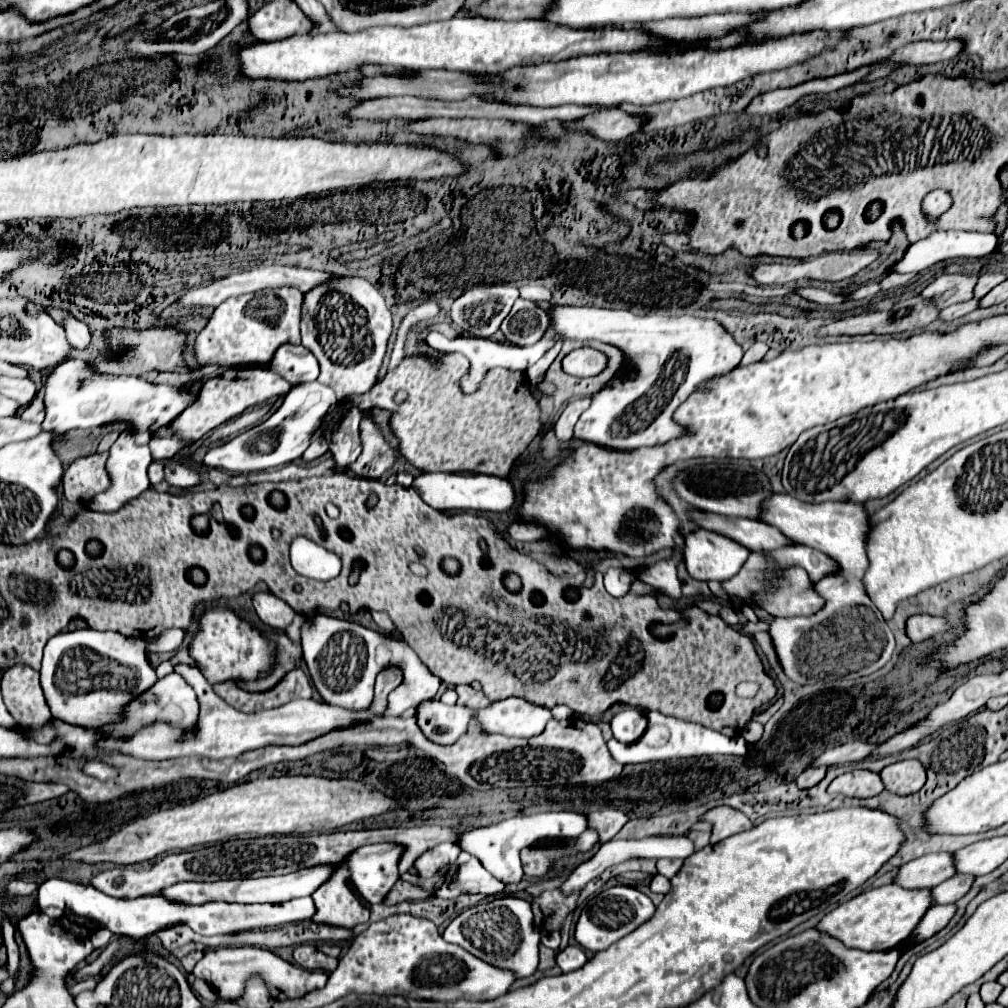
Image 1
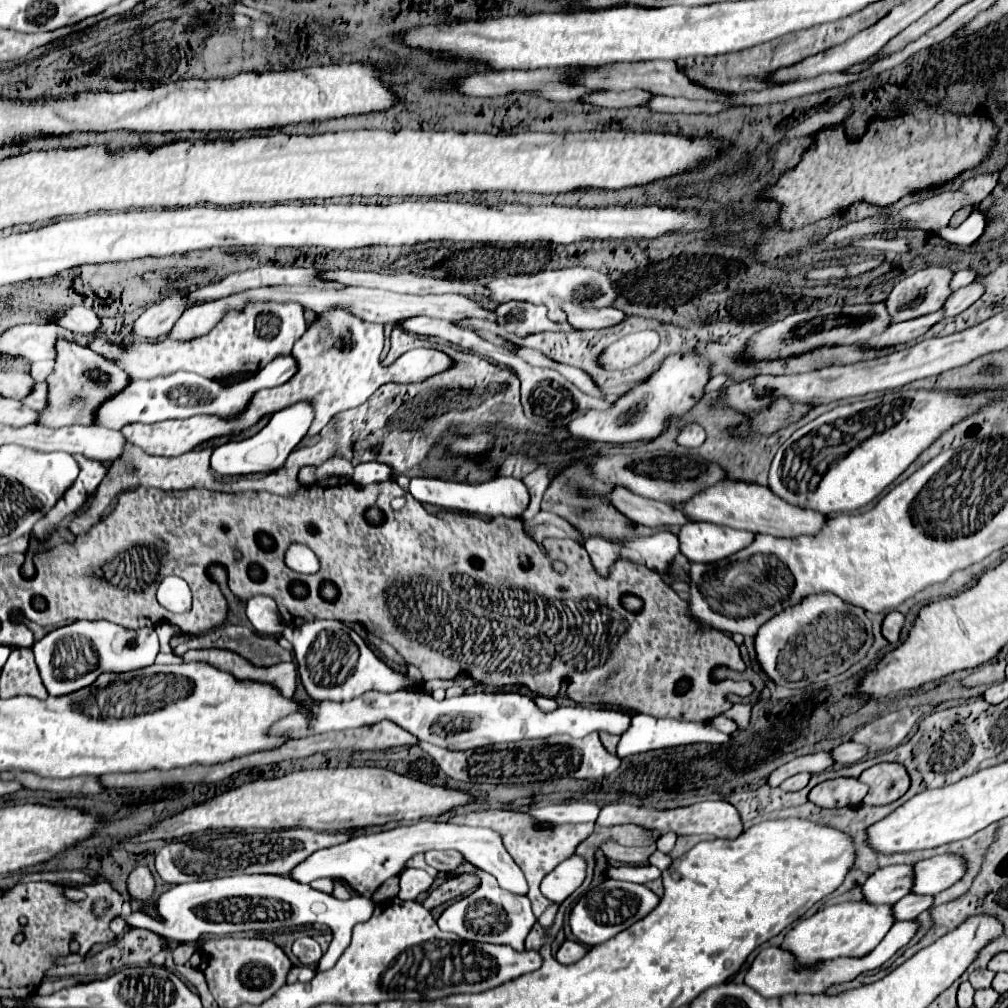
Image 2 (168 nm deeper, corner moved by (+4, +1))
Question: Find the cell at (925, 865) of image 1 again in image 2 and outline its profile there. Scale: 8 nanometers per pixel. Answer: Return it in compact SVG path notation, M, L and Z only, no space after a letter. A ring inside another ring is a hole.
M887 866L875 870L861 886L867 904L895 904L909 894L911 866Z

